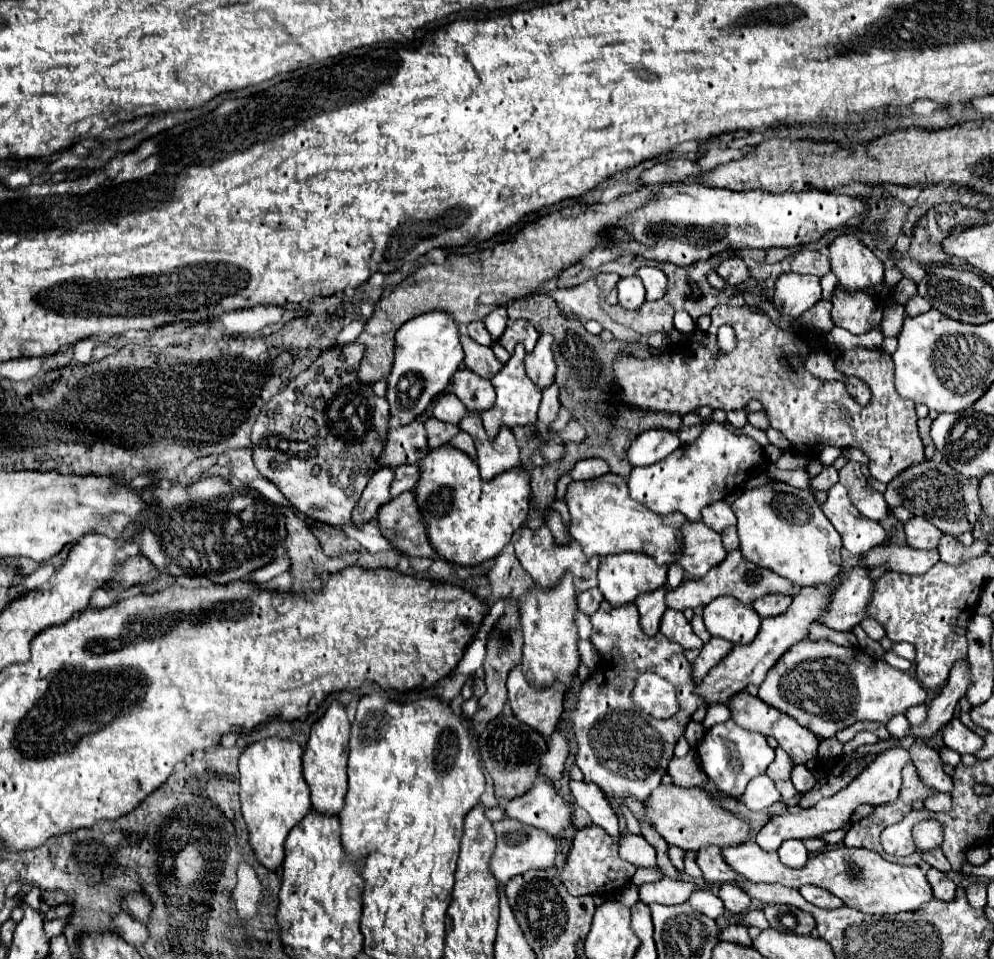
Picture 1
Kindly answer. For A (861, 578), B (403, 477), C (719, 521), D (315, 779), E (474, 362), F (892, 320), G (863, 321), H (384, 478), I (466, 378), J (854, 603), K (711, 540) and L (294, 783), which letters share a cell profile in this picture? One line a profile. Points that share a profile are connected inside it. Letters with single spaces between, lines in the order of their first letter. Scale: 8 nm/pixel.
A J
B
C
D
E
F
G
H
I
K
L

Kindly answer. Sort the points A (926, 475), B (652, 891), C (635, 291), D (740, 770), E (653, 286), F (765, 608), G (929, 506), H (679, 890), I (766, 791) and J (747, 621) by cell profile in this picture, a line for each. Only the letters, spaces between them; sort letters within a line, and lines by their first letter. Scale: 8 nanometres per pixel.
A G
B H
C
D
E
F
I
J

